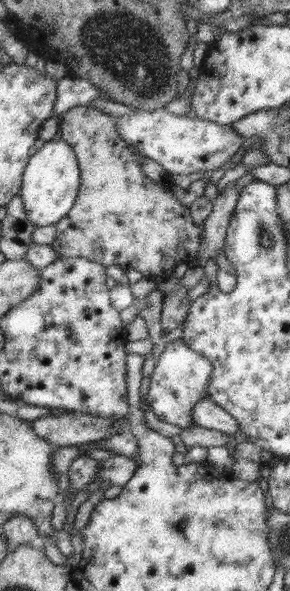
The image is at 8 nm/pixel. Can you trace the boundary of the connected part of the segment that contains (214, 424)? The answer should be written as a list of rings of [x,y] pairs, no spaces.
[[[202,399],[192,409],[192,421],[196,426],[209,430],[216,430],[226,435],[233,435],[238,431],[238,423],[224,412],[224,409],[209,399]]]

